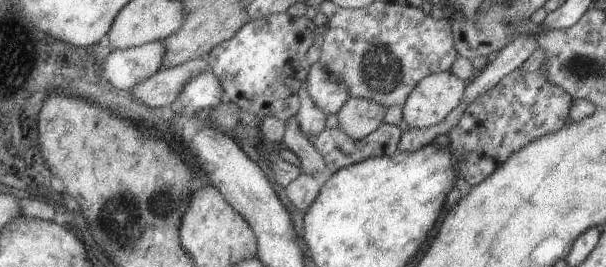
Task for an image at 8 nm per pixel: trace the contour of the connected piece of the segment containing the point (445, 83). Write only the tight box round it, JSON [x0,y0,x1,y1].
[402,70,465,127]

